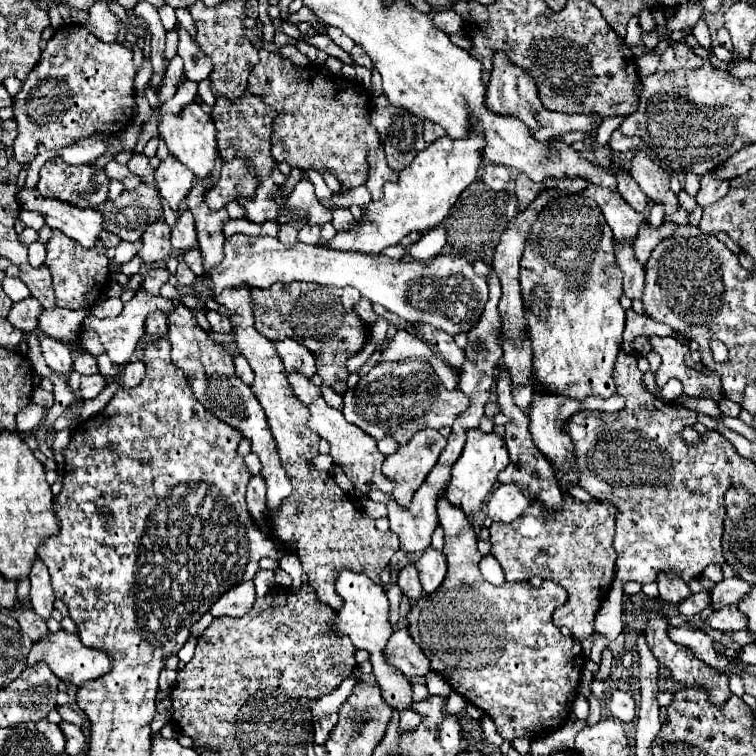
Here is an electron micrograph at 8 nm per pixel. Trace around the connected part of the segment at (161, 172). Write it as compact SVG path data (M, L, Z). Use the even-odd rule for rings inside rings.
M173 156L163 160L161 166L155 170L155 188L163 194L163 198L169 202L173 212L177 212L181 202L187 198L193 180L195 174Z

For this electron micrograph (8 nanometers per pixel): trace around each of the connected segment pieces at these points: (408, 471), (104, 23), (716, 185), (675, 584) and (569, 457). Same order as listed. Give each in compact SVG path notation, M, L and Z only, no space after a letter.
M431 430L417 432L407 444L399 444L397 450L395 450L395 454L387 456L385 462L383 462L383 468L381 468L383 476L389 478L391 482L395 482L395 490L393 492L373 490L373 492L369 492L369 498L373 502L381 502L381 504L387 504L389 500L395 500L401 508L409 508L413 494L417 492L417 488L423 484L423 480L431 472L433 464L437 462L439 454L443 452L443 448L445 448L445 438L439 432L431 432Z
M93 4L89 8L89 18L85 22L85 28L97 36L101 42L117 42L119 28L125 22L115 16L113 10L109 10L107 4Z
M707 172L705 176L701 176L701 188L699 188L699 194L697 194L697 204L701 208L717 202L719 198L723 198L727 194L727 188L729 188L729 182L721 182L721 180L715 180L711 176L711 172Z
M663 572L663 574L659 574L657 584L659 584L659 596L669 604L679 604L687 596L691 596L689 586L683 580L679 580L679 576L671 576L671 574Z
M533 388L533 402L529 406L529 418L531 418L531 436L535 440L535 446L543 452L543 456L549 460L549 464L553 466L553 470L559 470L563 480L567 480L571 486L579 484L579 470L575 468L575 446L571 442L571 438L565 434L565 424L567 420L579 412L579 410L599 410L599 412L617 412L625 408L625 398L615 394L609 400L603 398L595 398L589 396L585 402L577 402L565 396L551 396L545 392L539 392L539 388Z

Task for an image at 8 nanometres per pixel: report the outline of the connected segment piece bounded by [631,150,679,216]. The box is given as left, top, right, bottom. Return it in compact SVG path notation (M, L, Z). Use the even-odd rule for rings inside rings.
M639 150L633 156L631 162L631 176L639 184L639 188L645 192L645 196L653 204L661 204L665 216L671 216L679 210L677 196L669 188L669 174L661 168L657 160L653 160L647 152Z

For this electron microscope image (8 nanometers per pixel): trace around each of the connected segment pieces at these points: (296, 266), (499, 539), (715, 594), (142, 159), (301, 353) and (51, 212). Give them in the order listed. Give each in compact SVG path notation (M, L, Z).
M235 234L225 242L225 258L221 264L217 264L211 270L211 278L215 280L215 290L209 288L209 278L201 276L195 280L195 284L191 286L177 286L177 292L181 296L187 294L195 294L195 290L201 292L199 300L205 302L207 296L215 296L219 294L223 288L227 286L239 286L239 284L249 284L251 288L269 288L275 282L283 282L283 284L291 284L295 280L303 280L303 282L315 282L315 284L323 284L323 286L353 286L361 292L363 298L367 298L373 304L381 304L385 306L389 312L395 312L397 316L401 316L403 320L411 320L411 322L423 322L423 324L431 324L439 330L445 330L447 334L459 334L459 332L469 332L477 326L481 312L485 308L487 296L489 296L489 288L487 282L483 278L479 278L471 266L471 262L467 262L461 256L435 256L427 262L417 262L417 260L393 260L387 258L383 254L359 254L359 252L339 252L339 250L331 250L331 248L321 248L321 246L309 246L303 242L295 242L295 244L283 244L277 238L269 238L269 236L243 236L243 234Z
M565 496L563 510L549 514L541 504L531 504L519 520L513 520L511 524L493 524L491 526L491 544L493 554L501 562L505 570L505 578L509 582L523 582L531 576L541 576L543 580L555 580L561 584L569 598L567 602L555 610L553 624L555 626L567 626L575 638L587 638L595 632L593 618L597 610L601 608L603 600L609 594L611 582L615 578L615 550L613 550L613 536L615 536L615 508L607 502L581 502L573 496Z
M737 576L719 582L713 590L711 590L711 598L713 598L713 610L719 610L727 604L739 604L747 592L751 590L751 586L745 580L739 580Z
M135 154L135 156L129 160L127 168L129 168L135 176L139 176L145 184L153 184L153 168L149 166L149 158L147 158L145 154Z
M287 338L283 342L275 342L275 350L279 352L279 358L283 360L287 370L303 372L303 376L307 376L307 378L311 378L317 372L315 354L309 348L305 348L303 344Z
M23 186L15 196L23 210L41 212L45 216L45 224L51 230L61 230L85 248L91 248L91 244L99 240L99 232L103 230L103 218L97 216L97 210L77 208L55 198L43 198L35 188L27 186Z

